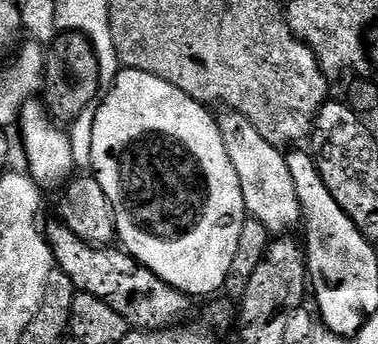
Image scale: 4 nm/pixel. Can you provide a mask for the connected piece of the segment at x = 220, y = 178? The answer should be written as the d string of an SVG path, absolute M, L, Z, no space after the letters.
M123 69L115 83L106 88L93 124L90 170L105 189L115 214L118 246L188 297L211 295L226 288L237 241L241 241L241 229L249 218L237 169L233 169L233 161L225 153L216 116L207 111L204 104L181 93L169 81L161 81L153 73Z

